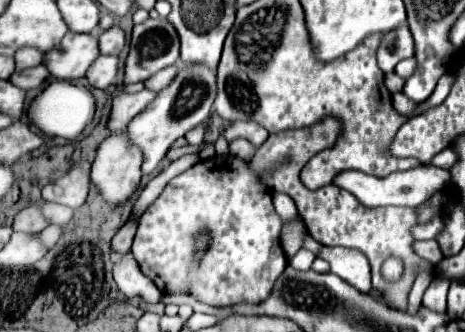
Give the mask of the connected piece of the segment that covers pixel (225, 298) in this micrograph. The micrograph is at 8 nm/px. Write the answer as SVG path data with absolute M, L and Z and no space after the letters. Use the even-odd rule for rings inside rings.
M224 154L224 156L212 156L208 160L200 160L196 166L190 166L188 172L184 174L178 174L176 178L172 178L168 182L168 186L164 188L164 192L156 198L156 202L152 202L152 206L148 206L148 210L142 214L140 222L138 222L138 230L136 230L136 236L134 236L134 244L132 244L132 252L134 252L134 258L140 266L140 270L158 286L158 290L162 292L168 292L168 294L174 294L174 292L180 292L180 290L188 290L190 296L194 296L198 302L204 302L208 306L216 306L216 308L224 308L224 306L236 306L236 304L260 304L264 302L264 298L268 298L268 294L272 292L272 286L276 282L276 278L284 272L286 268L286 256L284 256L284 250L280 246L280 228L282 228L282 222L280 222L280 216L276 214L274 206L272 206L272 190L266 186L264 182L264 176L258 172L254 172L250 168L250 164L242 158L236 158L232 154ZM206 232L206 236L210 238L210 244L206 248L206 256L196 260L194 258L194 244L196 244L196 238Z

